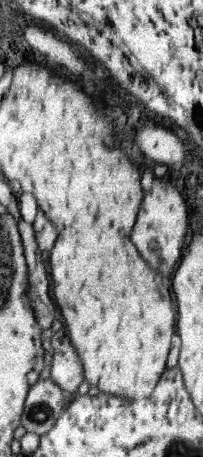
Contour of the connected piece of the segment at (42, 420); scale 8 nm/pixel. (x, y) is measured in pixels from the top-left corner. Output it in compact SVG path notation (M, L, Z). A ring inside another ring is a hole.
M40 379L29 390L22 426L27 432L48 433L64 410L64 394L52 379Z

